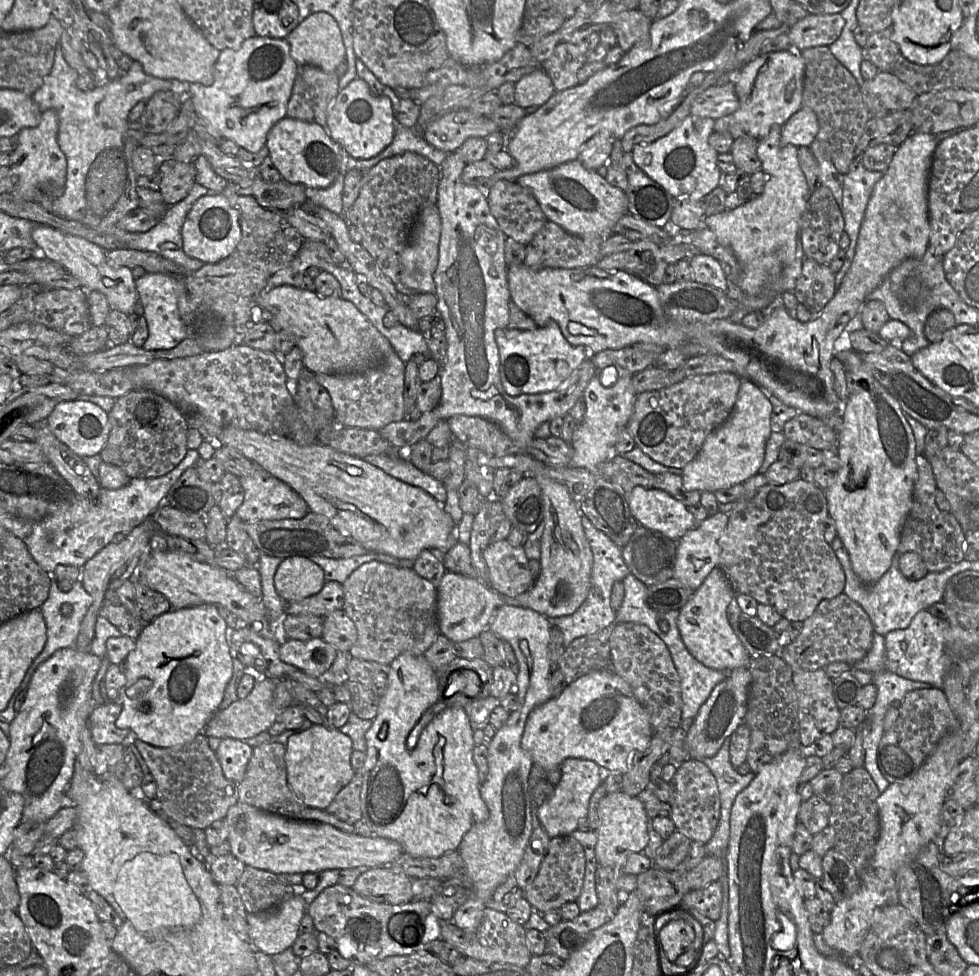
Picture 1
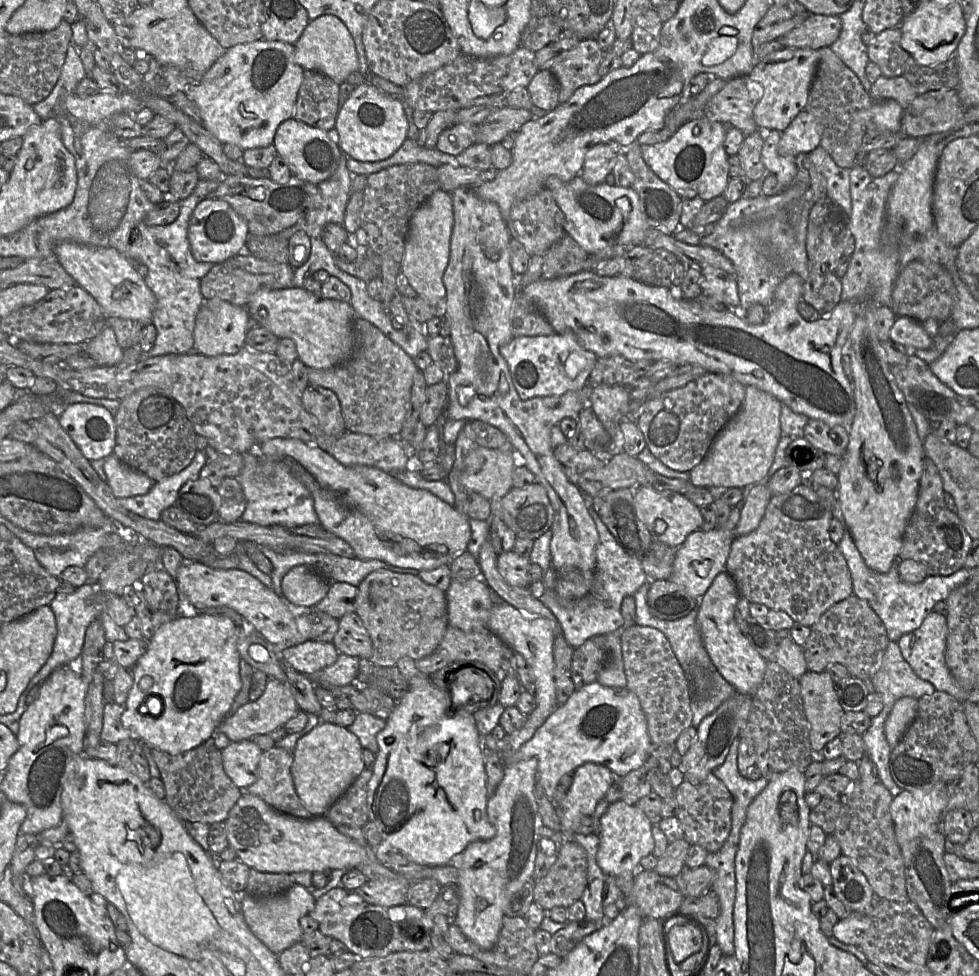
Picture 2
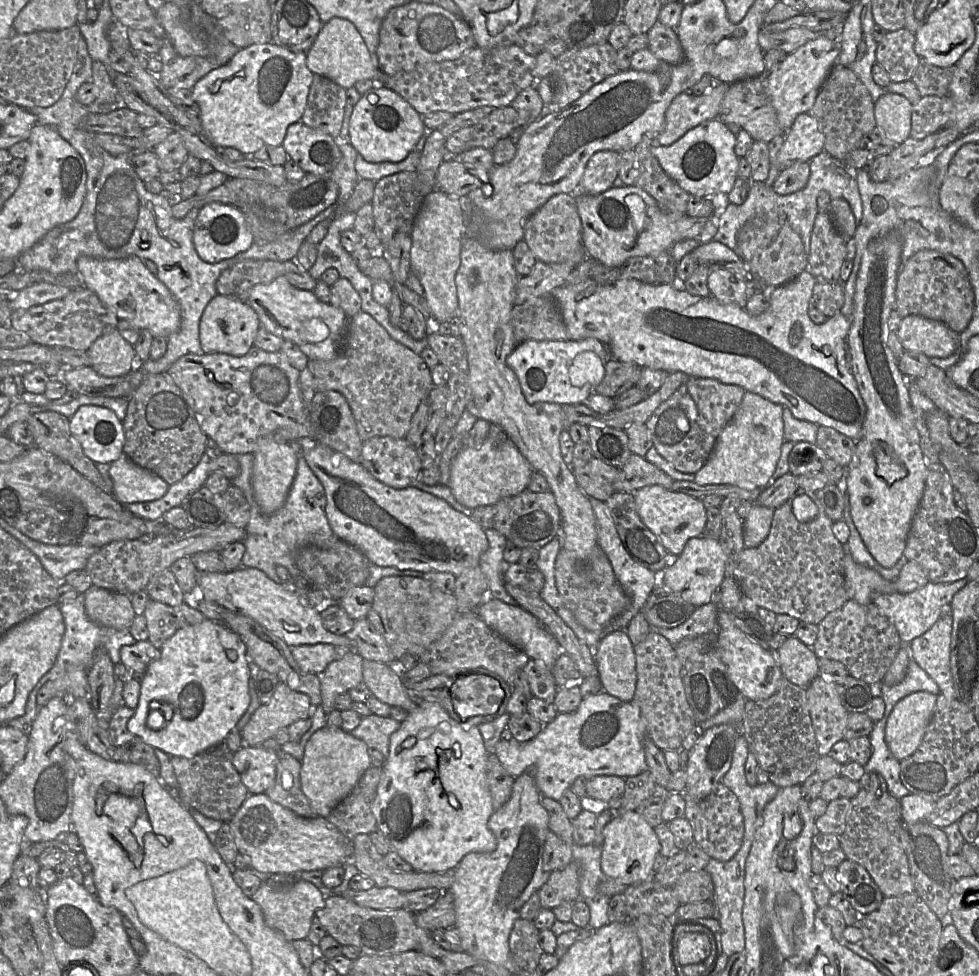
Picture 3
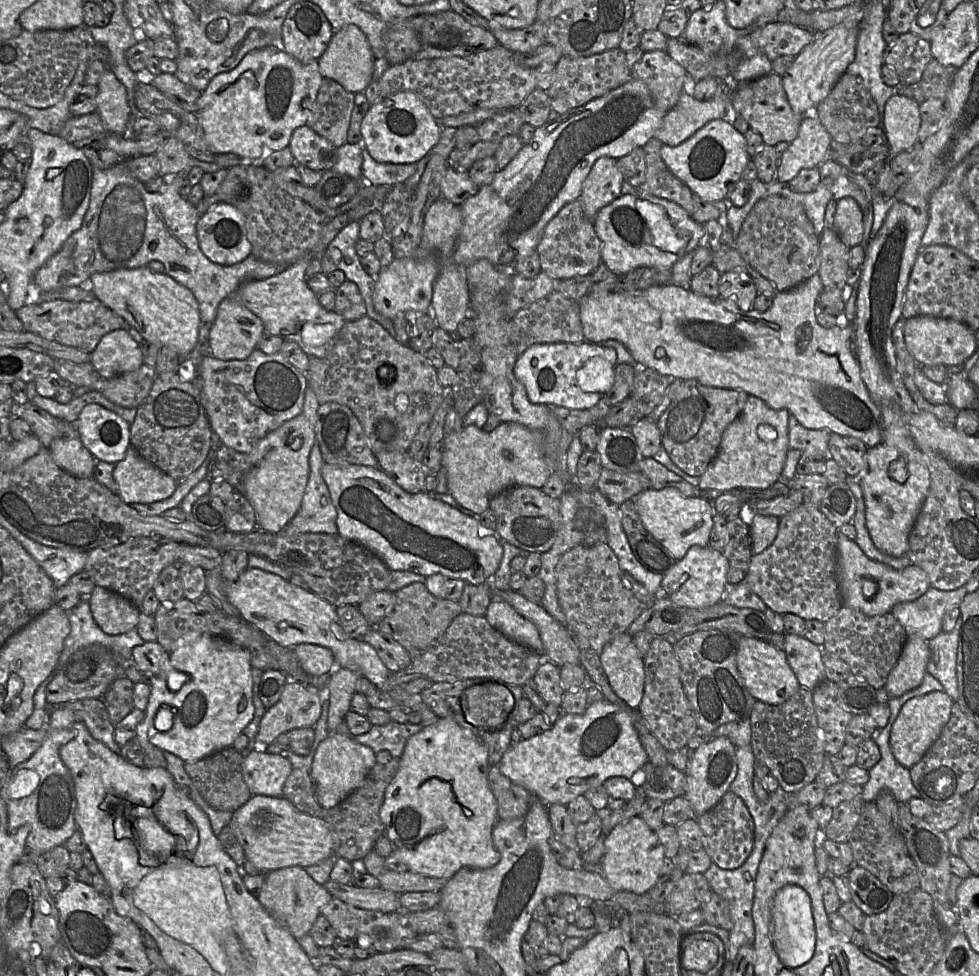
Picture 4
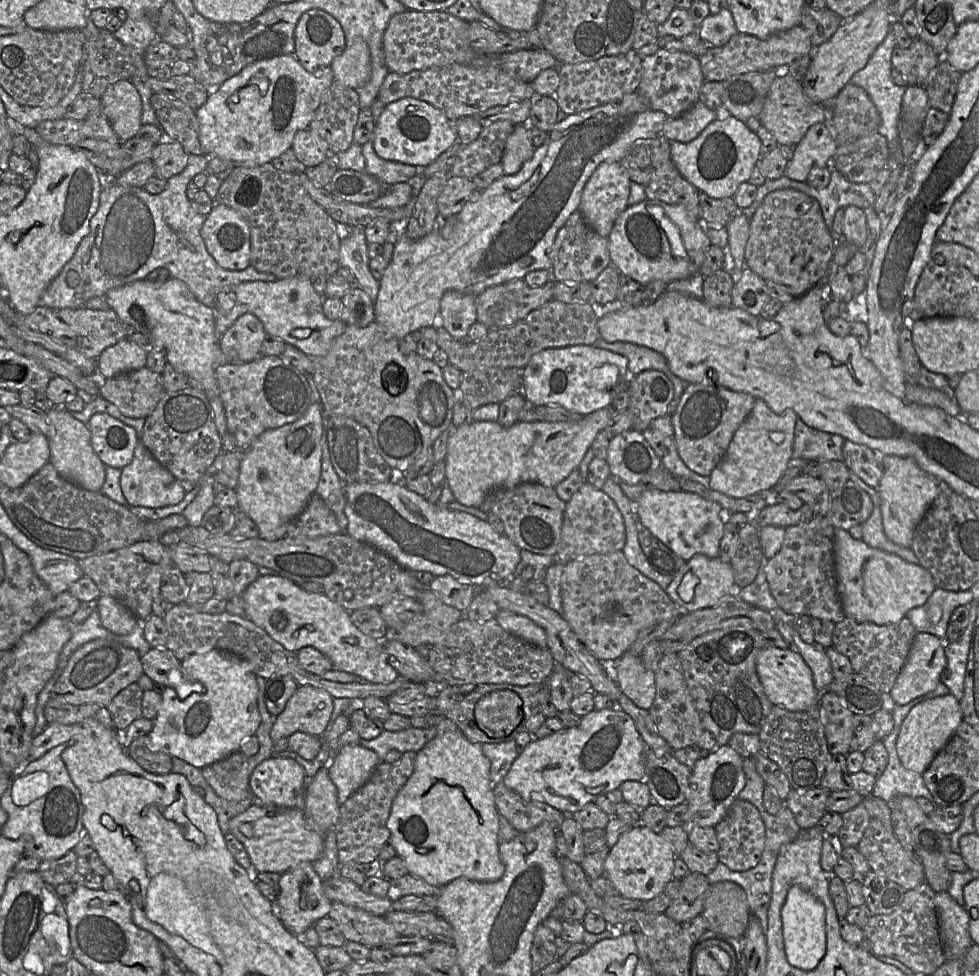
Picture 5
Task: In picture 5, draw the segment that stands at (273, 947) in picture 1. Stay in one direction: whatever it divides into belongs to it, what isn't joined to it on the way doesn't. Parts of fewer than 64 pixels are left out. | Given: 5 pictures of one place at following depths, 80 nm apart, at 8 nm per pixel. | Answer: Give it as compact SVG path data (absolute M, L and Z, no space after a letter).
M301 862L295 868L281 874L275 906L277 915L285 928L294 935L304 933L321 918L327 917L332 901L323 890L323 881L316 873L313 862Z

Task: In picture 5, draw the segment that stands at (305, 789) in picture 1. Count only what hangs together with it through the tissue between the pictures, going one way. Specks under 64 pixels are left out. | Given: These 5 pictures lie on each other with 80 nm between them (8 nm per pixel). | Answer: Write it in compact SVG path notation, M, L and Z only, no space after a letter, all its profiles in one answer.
M358 744L342 746L332 754L327 769L331 780L337 788L338 802L340 805L369 780L380 762L380 758L373 750L367 749Z

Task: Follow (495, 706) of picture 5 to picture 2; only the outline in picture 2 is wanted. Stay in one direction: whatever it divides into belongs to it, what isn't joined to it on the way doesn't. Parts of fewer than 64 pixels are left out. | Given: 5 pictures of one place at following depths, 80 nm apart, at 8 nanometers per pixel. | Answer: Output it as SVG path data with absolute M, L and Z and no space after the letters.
M463 668L452 676L449 697L455 708L489 700L494 693L495 683L477 668Z

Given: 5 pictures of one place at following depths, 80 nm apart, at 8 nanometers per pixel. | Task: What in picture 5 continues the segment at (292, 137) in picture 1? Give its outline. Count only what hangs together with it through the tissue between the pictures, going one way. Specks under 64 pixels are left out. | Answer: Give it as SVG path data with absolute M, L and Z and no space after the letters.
M309 128L295 134L291 149L305 168L315 167L332 155L327 142Z

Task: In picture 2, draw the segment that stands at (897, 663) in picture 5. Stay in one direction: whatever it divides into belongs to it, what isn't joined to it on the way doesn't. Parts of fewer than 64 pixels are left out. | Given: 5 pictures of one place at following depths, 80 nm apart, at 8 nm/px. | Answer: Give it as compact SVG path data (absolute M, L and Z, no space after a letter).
M851 595L831 606L811 626L811 633L803 646L807 669L823 672L828 665L839 663L846 666L850 676L871 679L890 641L884 623L868 602Z

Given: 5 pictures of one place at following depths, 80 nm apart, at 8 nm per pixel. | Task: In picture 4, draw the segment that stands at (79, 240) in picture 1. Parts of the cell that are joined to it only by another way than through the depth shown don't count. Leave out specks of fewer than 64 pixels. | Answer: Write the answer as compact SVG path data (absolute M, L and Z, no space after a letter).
M148 266L94 273L89 278L89 285L82 289L91 290L98 301L135 328L144 340L154 343L159 348L170 347L180 356L188 356L198 345L200 314L197 300L188 288L166 274L155 273Z

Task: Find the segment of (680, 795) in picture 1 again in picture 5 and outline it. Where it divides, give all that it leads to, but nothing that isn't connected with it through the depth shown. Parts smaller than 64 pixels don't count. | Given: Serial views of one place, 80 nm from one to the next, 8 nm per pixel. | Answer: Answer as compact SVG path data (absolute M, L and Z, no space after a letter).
M736 799L714 830L719 842L719 849L716 852L719 863L738 872L750 870L759 863L765 847L766 833L762 817L754 805Z

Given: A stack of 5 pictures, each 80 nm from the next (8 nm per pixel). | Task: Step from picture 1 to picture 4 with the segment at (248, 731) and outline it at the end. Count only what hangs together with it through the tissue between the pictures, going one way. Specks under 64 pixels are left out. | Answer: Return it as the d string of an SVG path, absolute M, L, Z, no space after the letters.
M289 680L279 701L267 709L259 725L257 740L270 744L282 733L297 728L314 728L322 712L320 690Z

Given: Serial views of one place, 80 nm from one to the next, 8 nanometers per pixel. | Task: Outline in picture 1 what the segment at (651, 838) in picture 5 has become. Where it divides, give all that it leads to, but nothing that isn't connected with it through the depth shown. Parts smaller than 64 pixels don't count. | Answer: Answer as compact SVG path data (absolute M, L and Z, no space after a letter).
M623 791L606 794L598 805L598 827L595 857L598 865L620 871L628 857L642 853L648 844L649 819L642 803Z

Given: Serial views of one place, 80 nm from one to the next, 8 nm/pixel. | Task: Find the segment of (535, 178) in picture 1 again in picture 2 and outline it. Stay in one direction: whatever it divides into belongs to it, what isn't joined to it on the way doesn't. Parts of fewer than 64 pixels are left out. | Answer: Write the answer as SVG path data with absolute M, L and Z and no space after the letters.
M580 175L569 181L550 178L545 183L564 215L564 231L589 255L605 249L626 250L642 245L650 226L642 214L638 194L631 187L611 186L606 182L590 185Z

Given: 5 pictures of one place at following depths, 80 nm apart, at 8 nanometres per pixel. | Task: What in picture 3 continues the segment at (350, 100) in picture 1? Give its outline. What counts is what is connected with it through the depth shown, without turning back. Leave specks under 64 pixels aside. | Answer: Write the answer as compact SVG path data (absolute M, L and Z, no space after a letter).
M383 86L375 87L361 95L349 121L349 143L370 163L403 161L410 152L416 150L419 140L426 132L422 115L399 94Z

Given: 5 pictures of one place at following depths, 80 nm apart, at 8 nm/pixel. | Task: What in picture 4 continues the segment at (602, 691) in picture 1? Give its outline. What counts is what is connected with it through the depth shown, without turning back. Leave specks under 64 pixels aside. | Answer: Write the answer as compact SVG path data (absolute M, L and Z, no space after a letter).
M607 700L593 702L582 714L563 714L549 730L529 739L513 743L504 753L501 773L526 789L544 804L567 805L587 790L602 787L612 777L631 779L647 763L648 757L634 727L632 714Z

